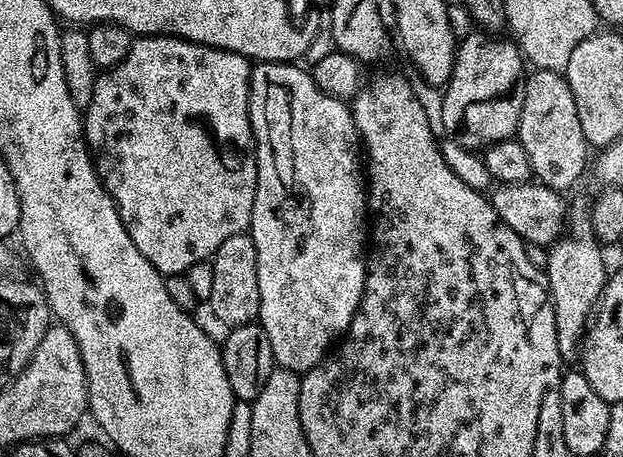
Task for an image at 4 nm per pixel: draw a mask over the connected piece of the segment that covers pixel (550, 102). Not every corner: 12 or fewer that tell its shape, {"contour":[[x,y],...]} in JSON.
{"contour":[[566,74],[526,76],[517,138],[532,176],[567,193],[589,148]]}

